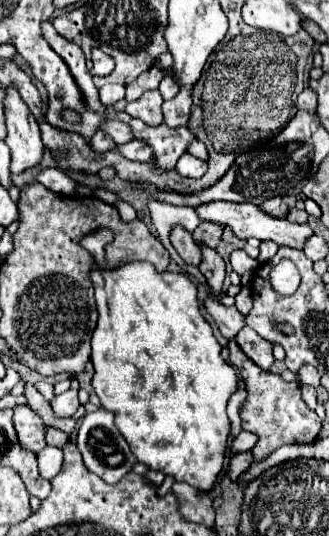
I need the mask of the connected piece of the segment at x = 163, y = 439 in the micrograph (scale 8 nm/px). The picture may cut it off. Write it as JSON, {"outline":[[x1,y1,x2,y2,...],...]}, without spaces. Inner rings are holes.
{"outline":[[96,230,94,234,88,234,82,240,82,246,88,248,88,252,94,256,96,266,92,270,92,284,96,290,96,304,98,304,98,324,92,336,92,364,94,364,94,378,92,378,92,388,96,396,100,398,100,404,104,410,110,410,114,414,114,424,120,430,120,434,126,438,130,450,134,452,136,460,140,464,146,464,150,470,158,470,166,476,172,476,176,482,188,482,190,486,198,488,198,494,206,494,214,488,218,474,222,472,224,466,224,454,226,454,226,442,228,442,228,432,230,432,230,420,226,416,226,404,230,396,238,390,238,376,236,370,220,358,220,344,216,342,210,324,204,320,200,314,200,304,196,296,196,286,194,282,180,272,156,272,152,264,148,262,128,262,120,266,118,270,104,270,104,246,112,240,112,232,108,230]]}

